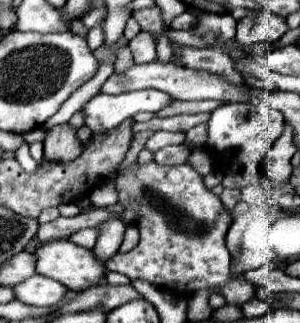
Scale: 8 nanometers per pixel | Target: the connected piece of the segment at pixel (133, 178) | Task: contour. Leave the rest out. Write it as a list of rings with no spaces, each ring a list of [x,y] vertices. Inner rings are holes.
[[[138,161],[126,165],[116,175],[116,191],[118,191],[118,205],[126,209],[130,203],[138,205],[138,219],[136,227],[140,231],[140,243],[128,253],[116,253],[112,259],[106,261],[108,271],[122,273],[130,279],[142,279],[156,287],[168,287],[178,293],[196,293],[204,287],[216,287],[220,295],[226,297],[230,305],[242,305],[256,295],[256,287],[252,287],[242,276],[230,275],[230,251],[226,247],[226,231],[230,229],[232,215],[226,211],[222,201],[206,189],[202,177],[188,165],[160,165],[150,161],[140,165]]]

